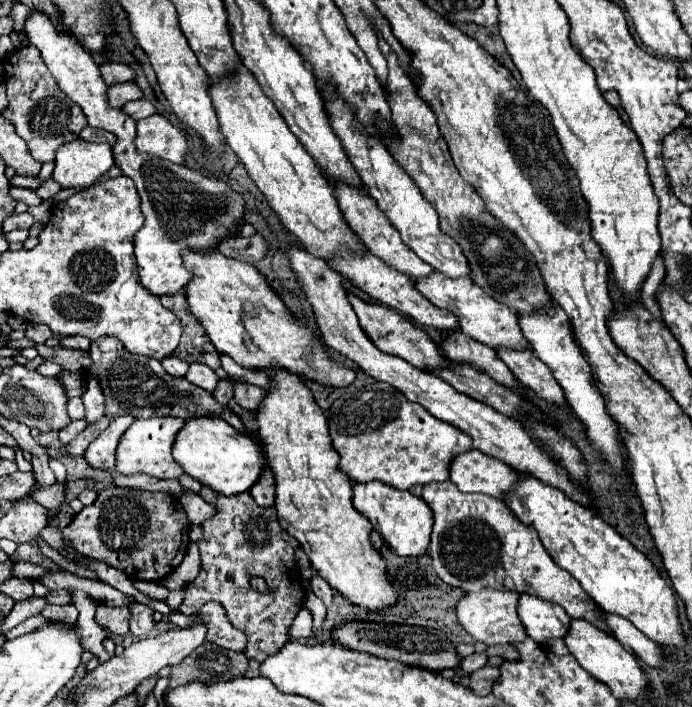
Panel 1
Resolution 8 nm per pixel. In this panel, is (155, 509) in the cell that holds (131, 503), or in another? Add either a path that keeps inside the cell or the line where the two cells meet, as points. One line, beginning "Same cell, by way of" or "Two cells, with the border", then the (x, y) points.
Same cell, by way of (140, 511)

